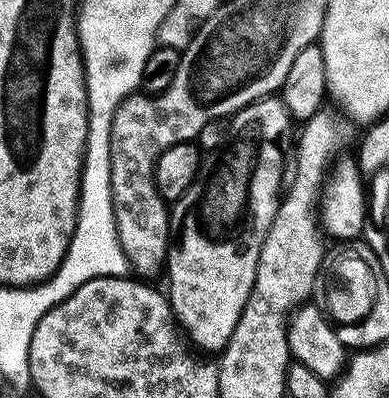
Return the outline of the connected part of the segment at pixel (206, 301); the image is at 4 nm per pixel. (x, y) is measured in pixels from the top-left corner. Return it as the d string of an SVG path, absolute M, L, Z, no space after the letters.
M278 96L264 97L262 101L255 101L249 107L245 107L230 118L231 130L223 141L223 146L215 154L204 156L203 166L199 168L197 179L185 191L185 195L179 201L174 202L171 214L171 248L165 266L166 276L171 276L171 293L169 300L171 309L175 312L175 319L180 329L189 338L190 344L200 354L219 355L227 348L233 339L233 331L237 331L237 323L241 323L241 315L253 295L253 287L257 283L257 267L261 263L261 247L265 247L265 239L269 239L269 227L273 227L273 219L277 219L277 211L281 204L281 198L285 193L285 181L283 185L283 168L287 165L287 152L292 152L293 142L297 137L297 122L291 118L285 103Z

